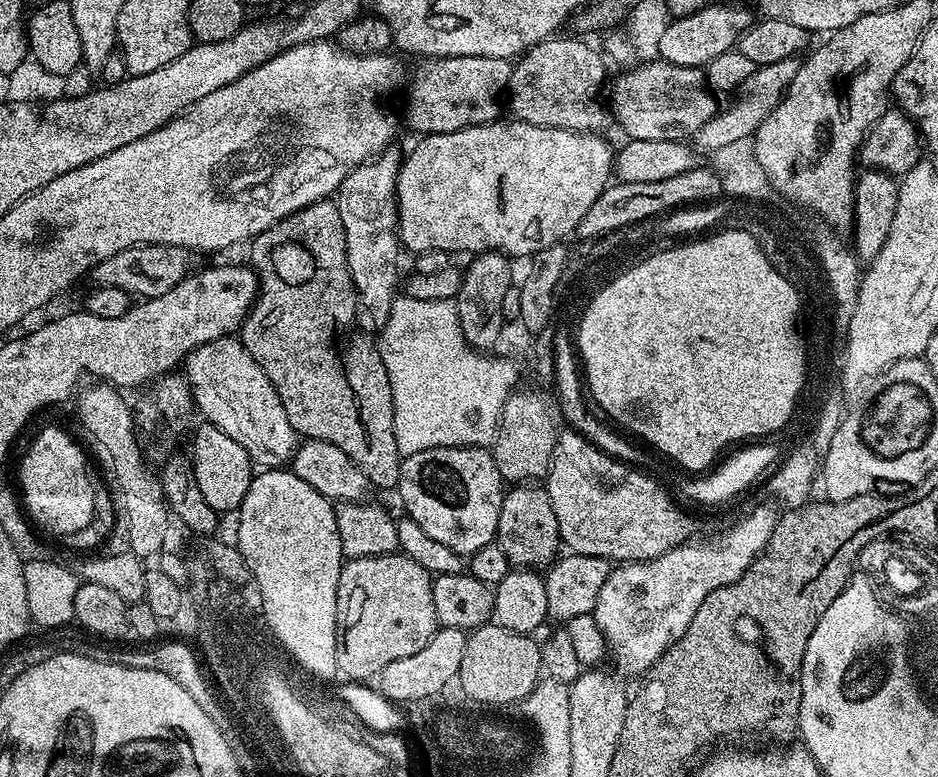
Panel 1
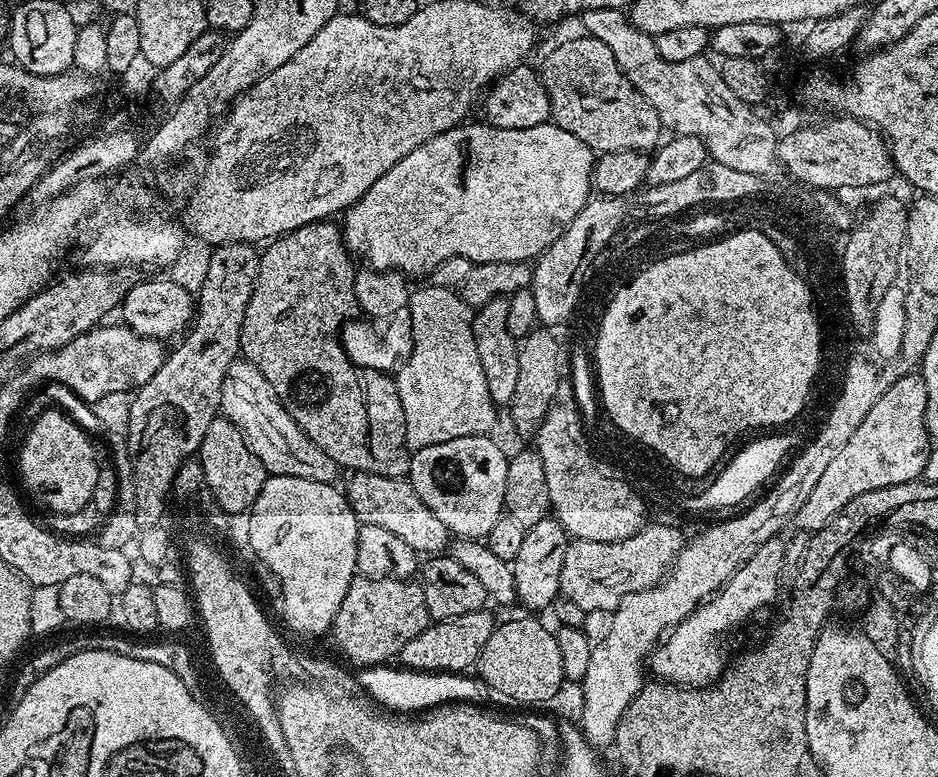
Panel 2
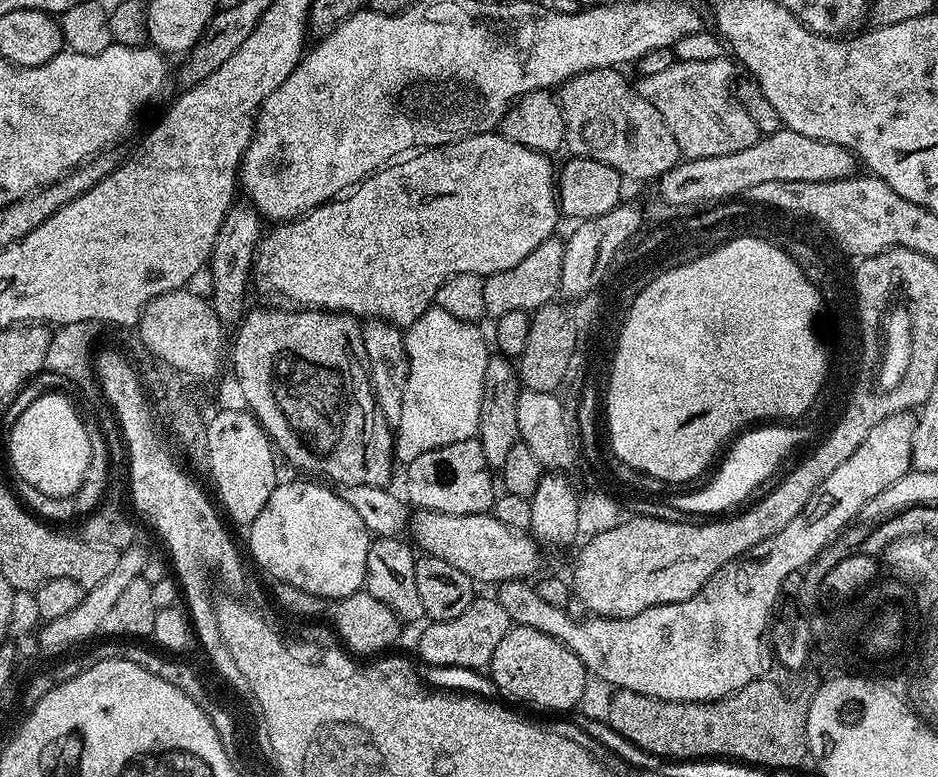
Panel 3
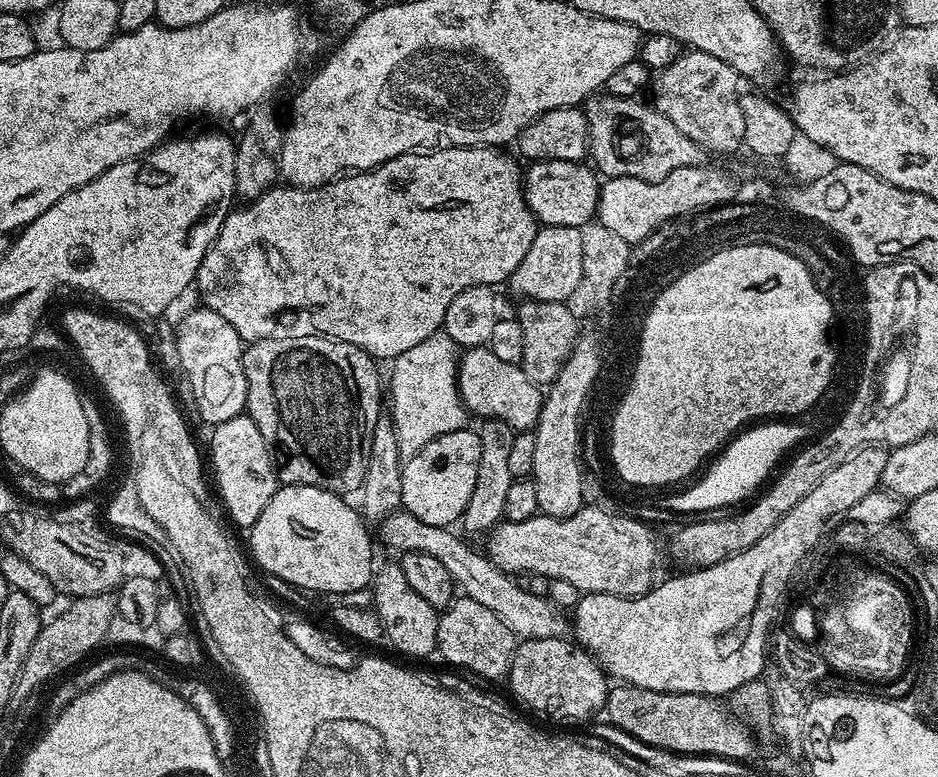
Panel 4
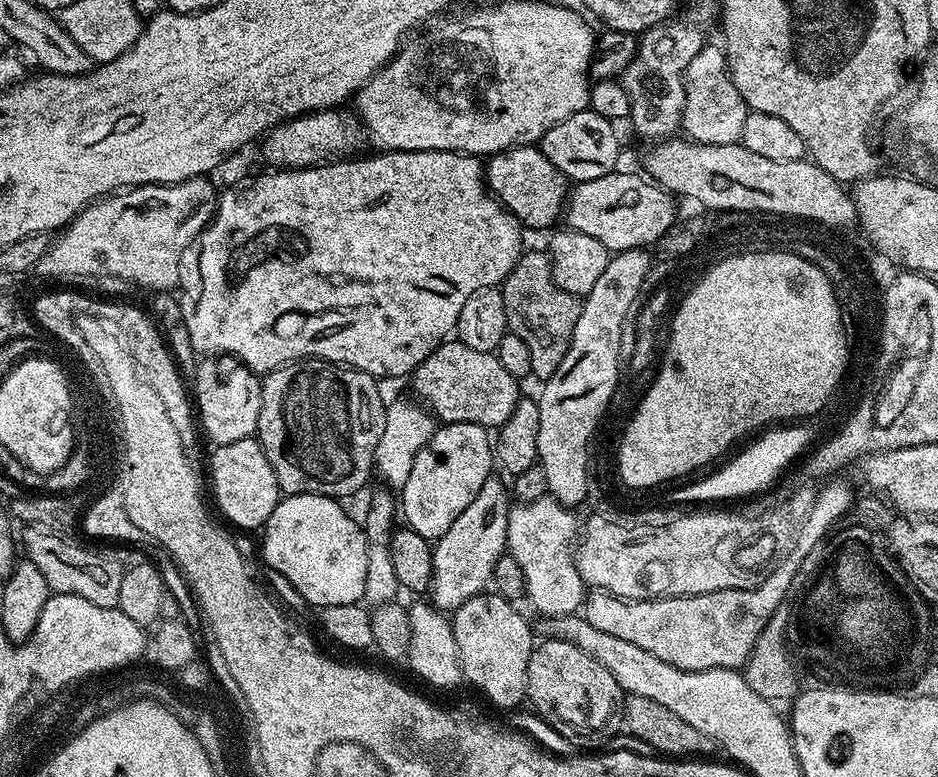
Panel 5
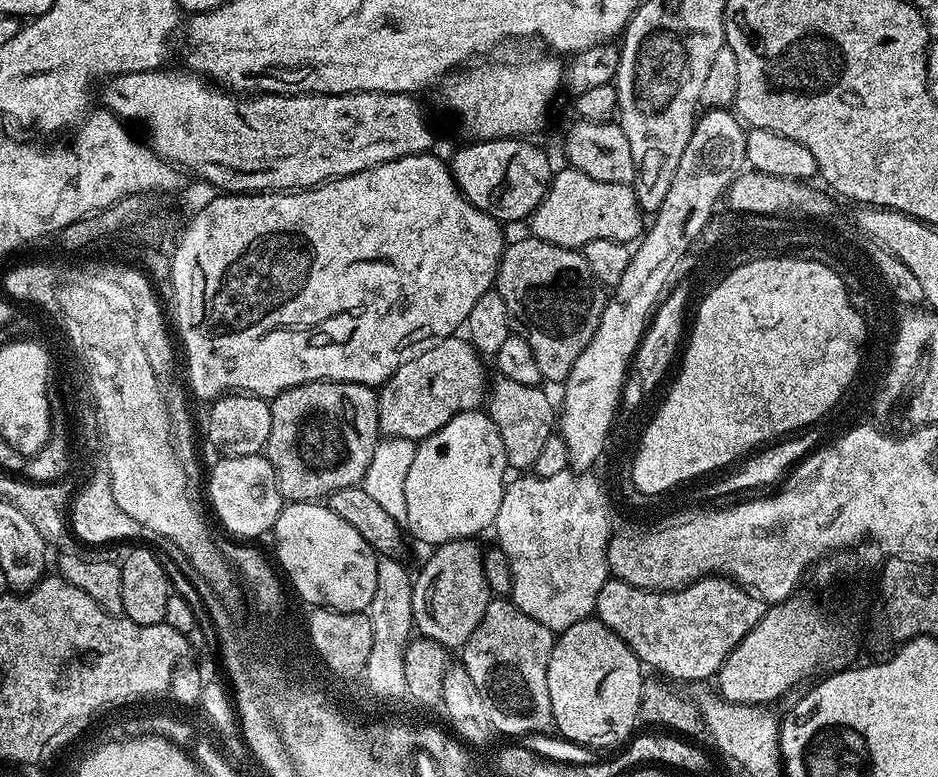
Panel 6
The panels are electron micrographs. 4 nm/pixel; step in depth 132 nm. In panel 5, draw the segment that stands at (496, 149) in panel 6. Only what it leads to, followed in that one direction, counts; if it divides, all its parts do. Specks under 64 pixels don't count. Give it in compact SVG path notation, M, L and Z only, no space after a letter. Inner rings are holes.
M523 144L517 148L508 148L487 157L484 179L489 192L520 221L525 229L551 229L556 219L561 219L570 195L568 177L540 152L539 147Z

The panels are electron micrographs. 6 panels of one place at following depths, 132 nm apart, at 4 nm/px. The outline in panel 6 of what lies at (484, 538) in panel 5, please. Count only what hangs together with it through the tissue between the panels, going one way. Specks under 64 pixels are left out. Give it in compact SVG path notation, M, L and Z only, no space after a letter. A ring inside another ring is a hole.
M469 538L467 540L451 540L445 544L435 545L435 547L431 549L432 557L430 557L429 560L421 566L420 573L415 573L412 581L412 623L415 631L419 633L421 637L433 640L447 650L454 650L454 648L456 648L456 650L463 649L464 643L466 643L470 638L470 634L474 634L474 630L478 626L478 622L482 622L482 614L486 614L486 606L490 599L490 593L488 591L488 583L484 577L485 549L483 547L479 548L476 543L477 541L475 539Z

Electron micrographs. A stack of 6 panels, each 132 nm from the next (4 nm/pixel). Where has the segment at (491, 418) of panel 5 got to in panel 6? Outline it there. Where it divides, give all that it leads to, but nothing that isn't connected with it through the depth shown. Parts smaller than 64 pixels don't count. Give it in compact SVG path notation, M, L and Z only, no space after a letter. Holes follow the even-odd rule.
M463 335L446 336L425 348L428 349L418 353L413 360L401 362L388 383L379 389L378 422L385 437L417 442L425 440L430 434L442 430L450 418L477 411L485 403L485 361Z

